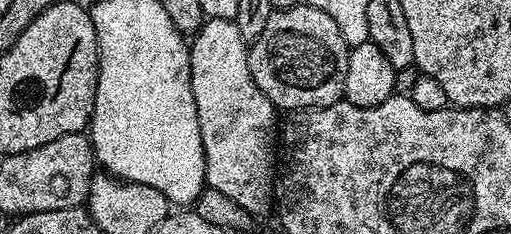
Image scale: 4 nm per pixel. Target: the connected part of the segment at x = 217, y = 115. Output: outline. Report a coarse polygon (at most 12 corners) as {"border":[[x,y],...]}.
{"border":[[231,18],[190,38],[205,183],[273,209],[278,111]]}

